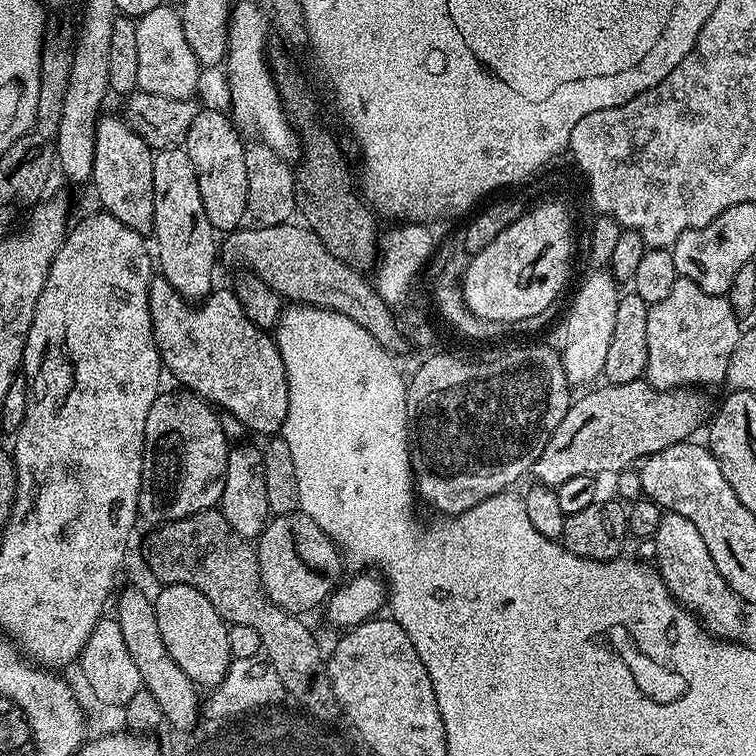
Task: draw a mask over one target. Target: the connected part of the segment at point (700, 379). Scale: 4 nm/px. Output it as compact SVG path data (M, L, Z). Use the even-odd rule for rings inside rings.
M678 278L674 290L662 302L651 305L646 318L646 379L661 392L677 388L721 384L728 378L732 352L742 331L741 317L730 306L727 296L706 294L692 280Z

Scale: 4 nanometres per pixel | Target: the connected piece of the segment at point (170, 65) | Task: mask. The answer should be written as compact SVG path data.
M161 2L154 10L150 10L136 20L138 34L138 82L137 89L150 94L158 94L171 100L186 100L195 97L196 87L200 84L202 65L190 50L190 42L186 42L186 30L182 30L182 18L175 7L167 8L167 3Z

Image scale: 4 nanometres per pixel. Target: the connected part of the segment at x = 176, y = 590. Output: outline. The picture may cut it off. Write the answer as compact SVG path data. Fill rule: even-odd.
M166 584L154 596L158 614L158 631L162 633L162 642L170 650L170 658L182 666L186 678L193 680L201 689L215 689L226 678L228 667L233 659L230 654L229 623L214 610L210 598L202 590L194 590L189 584Z

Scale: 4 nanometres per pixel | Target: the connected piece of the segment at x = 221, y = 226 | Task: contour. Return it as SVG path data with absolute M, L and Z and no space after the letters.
M208 108L197 111L194 126L190 126L190 134L186 134L182 147L190 154L190 162L194 162L194 174L198 174L198 190L202 194L202 207L206 210L206 218L210 218L210 226L220 234L235 232L248 216L246 202L246 158L244 146L246 140L239 128L232 123L227 111L215 112Z

